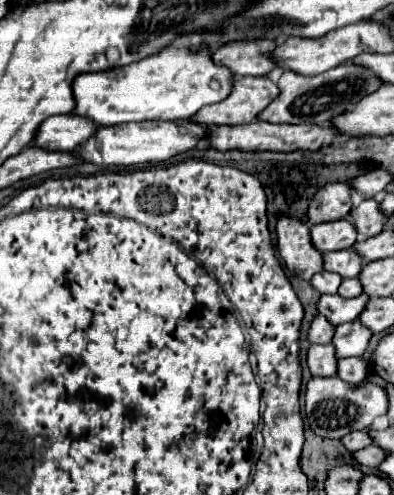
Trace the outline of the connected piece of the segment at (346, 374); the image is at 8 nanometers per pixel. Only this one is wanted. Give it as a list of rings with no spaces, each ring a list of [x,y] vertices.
[[[339,358],[337,376],[349,384],[361,384],[367,376],[367,364],[361,358]]]

